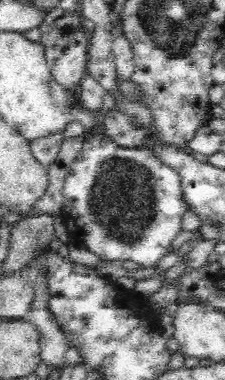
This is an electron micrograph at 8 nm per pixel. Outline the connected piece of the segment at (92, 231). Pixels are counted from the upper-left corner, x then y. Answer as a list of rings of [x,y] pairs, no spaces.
[[[96,131],[86,134],[81,152],[73,160],[62,190],[63,221],[71,242],[84,247],[99,259],[120,263],[131,260],[137,268],[159,266],[159,260],[171,251],[171,244],[182,230],[181,219],[186,211],[179,172],[164,164],[149,150],[121,150]]]

